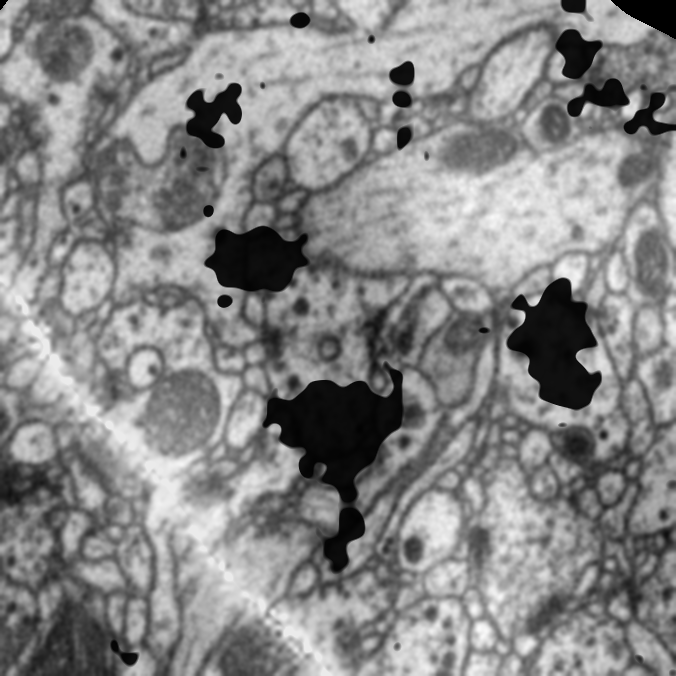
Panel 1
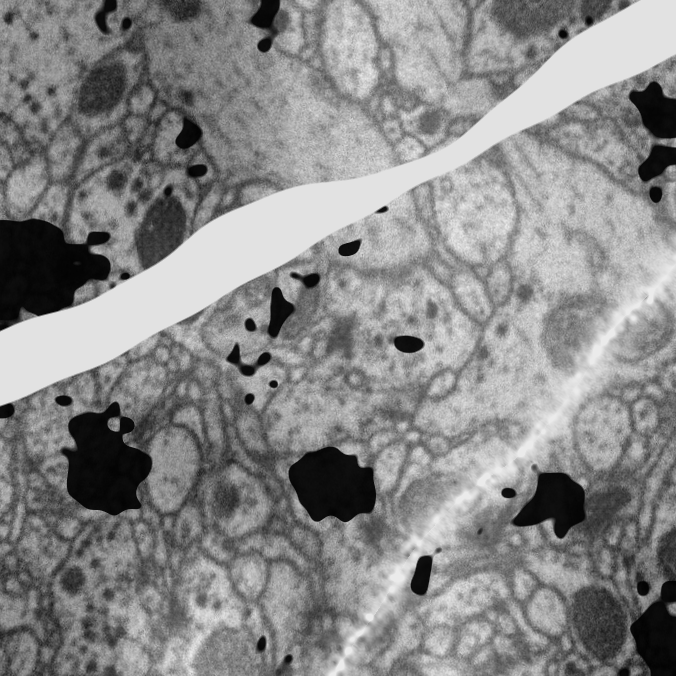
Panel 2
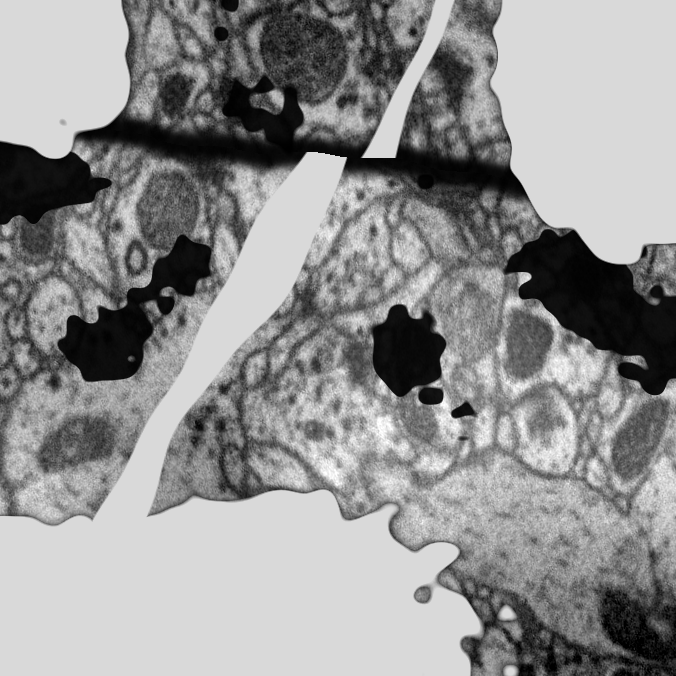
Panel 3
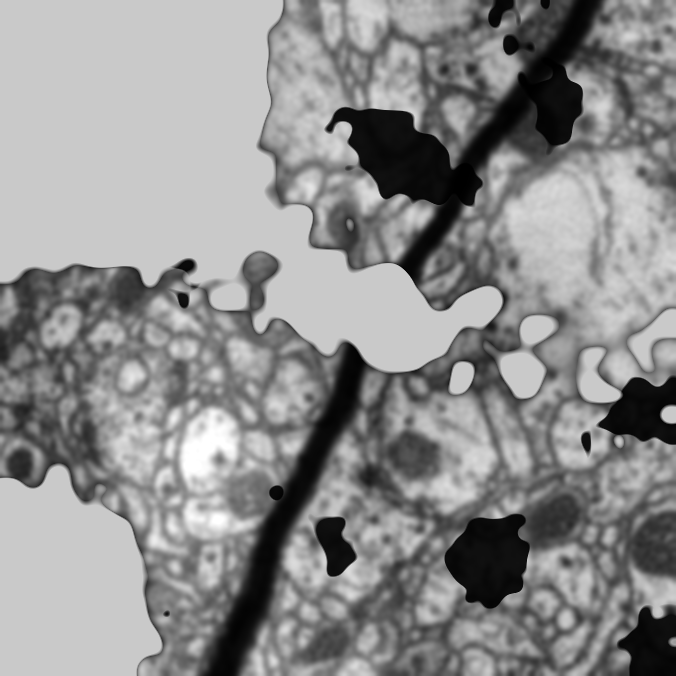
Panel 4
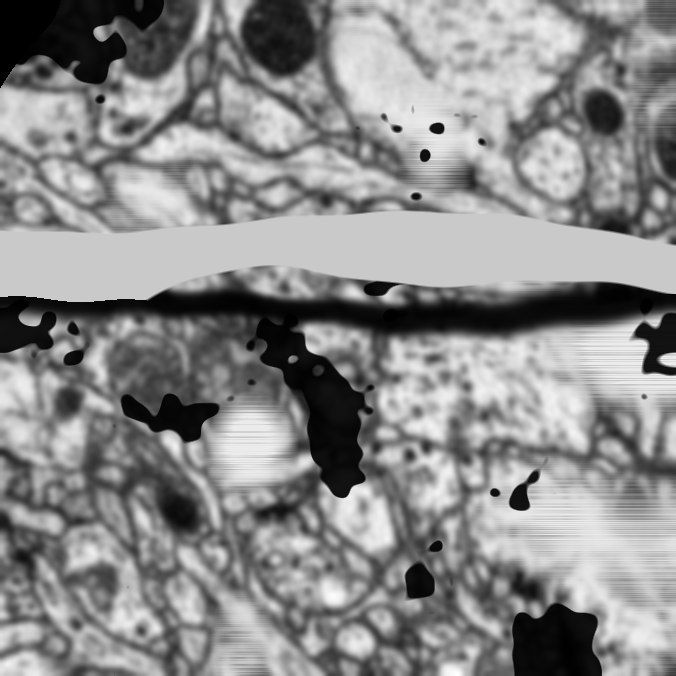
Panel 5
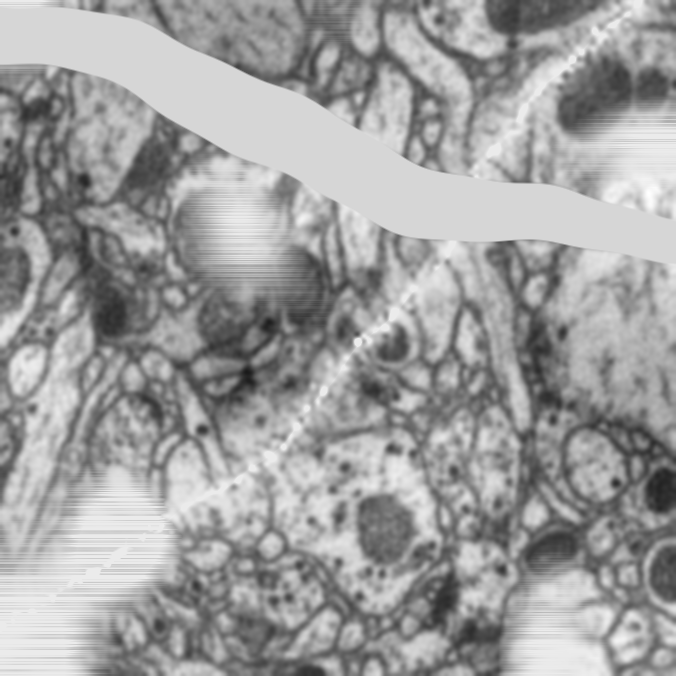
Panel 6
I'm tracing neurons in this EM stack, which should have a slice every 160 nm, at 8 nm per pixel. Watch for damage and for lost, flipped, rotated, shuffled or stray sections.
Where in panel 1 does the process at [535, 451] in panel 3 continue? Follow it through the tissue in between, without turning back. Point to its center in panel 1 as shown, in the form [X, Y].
[567, 273]

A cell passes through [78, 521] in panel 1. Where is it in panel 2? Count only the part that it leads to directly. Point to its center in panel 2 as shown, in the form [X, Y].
[477, 634]

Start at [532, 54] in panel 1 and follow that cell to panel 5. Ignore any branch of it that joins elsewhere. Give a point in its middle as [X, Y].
[151, 194]

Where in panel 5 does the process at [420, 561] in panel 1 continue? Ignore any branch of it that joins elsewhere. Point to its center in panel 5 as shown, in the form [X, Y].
[356, 502]

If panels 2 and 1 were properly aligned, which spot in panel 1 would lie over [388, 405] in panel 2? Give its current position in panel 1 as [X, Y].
[286, 345]

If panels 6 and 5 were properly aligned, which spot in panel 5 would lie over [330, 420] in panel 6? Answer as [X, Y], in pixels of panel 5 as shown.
[386, 344]

